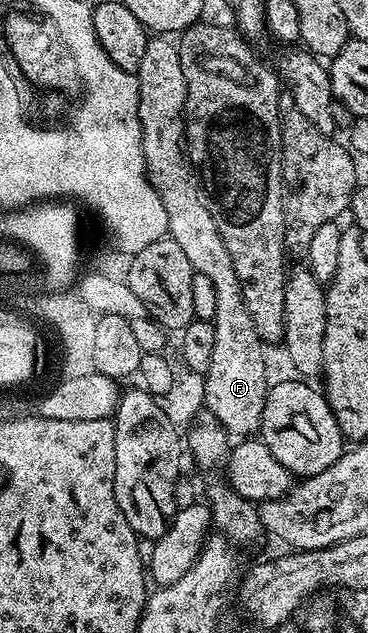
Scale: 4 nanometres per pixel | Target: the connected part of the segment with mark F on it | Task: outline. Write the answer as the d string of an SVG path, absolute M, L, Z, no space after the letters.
M151 38L147 50L143 50L143 62L139 62L136 70L141 79L145 151L156 182L162 188L159 195L167 210L168 239L179 242L193 271L207 274L215 285L215 318L211 321L215 330L215 351L211 353L211 366L203 373L204 407L213 413L230 437L249 438L260 429L265 395L271 387L270 381L265 381L263 341L255 330L251 314L247 314L239 274L235 274L235 262L231 262L231 254L227 254L227 246L223 246L201 178L188 173L184 161L181 161L177 142L184 136L185 79L177 44L169 40L172 39Z

